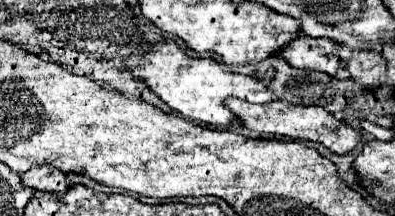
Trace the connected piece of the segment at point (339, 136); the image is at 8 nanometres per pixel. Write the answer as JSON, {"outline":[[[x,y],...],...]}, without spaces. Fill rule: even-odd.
{"outline":[[[227,99],[225,107],[229,107],[231,113],[241,121],[241,125],[251,131],[259,131],[259,133],[267,133],[267,135],[281,135],[281,137],[289,137],[293,141],[297,141],[297,139],[313,141],[313,143],[319,143],[339,155],[349,153],[361,139],[361,135],[355,129],[351,129],[347,123],[335,119],[323,107],[293,105],[289,101],[271,101],[265,105],[255,105],[255,103],[247,103],[241,99]]]}

